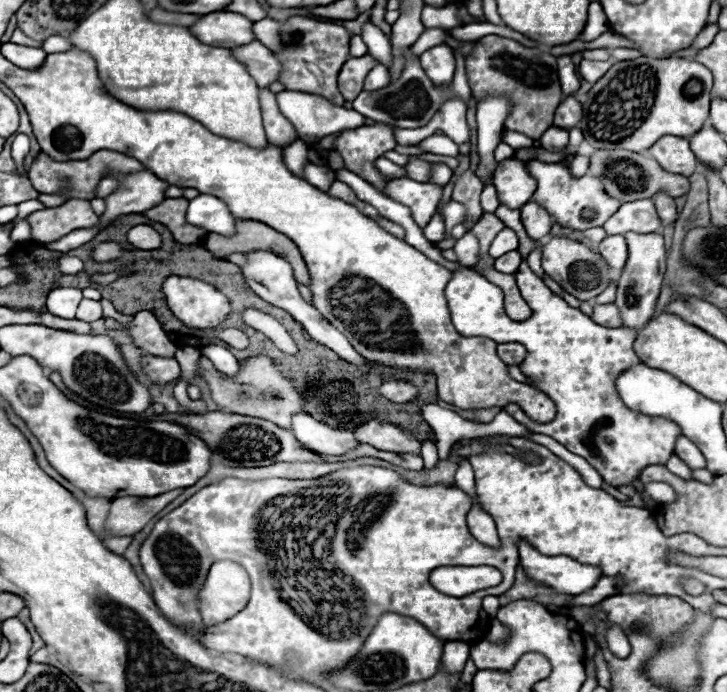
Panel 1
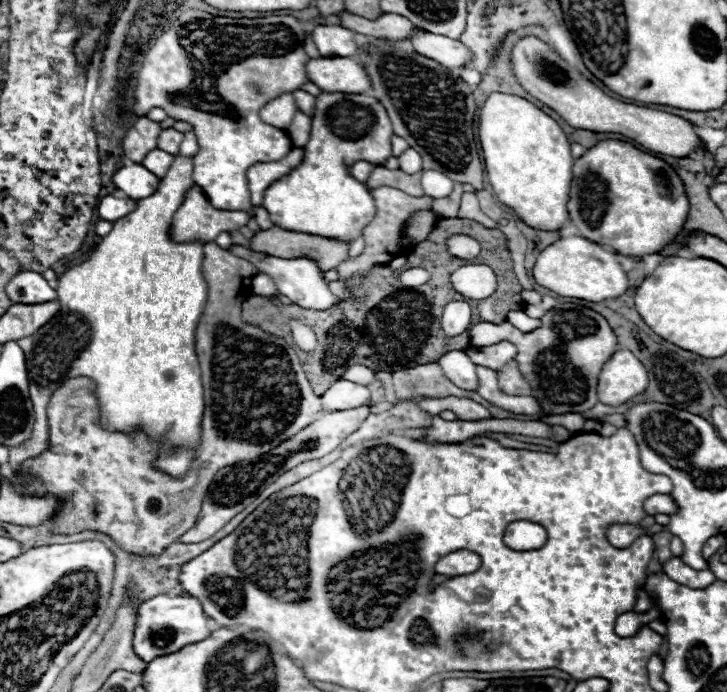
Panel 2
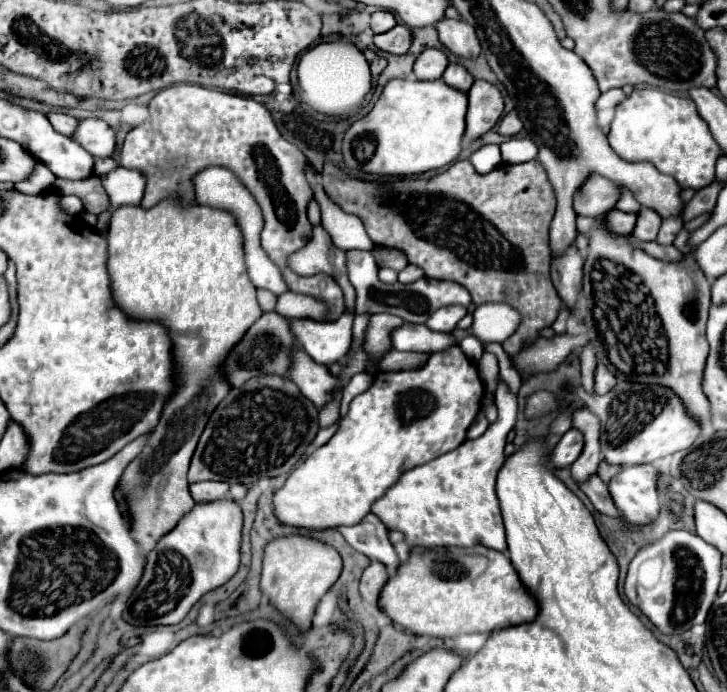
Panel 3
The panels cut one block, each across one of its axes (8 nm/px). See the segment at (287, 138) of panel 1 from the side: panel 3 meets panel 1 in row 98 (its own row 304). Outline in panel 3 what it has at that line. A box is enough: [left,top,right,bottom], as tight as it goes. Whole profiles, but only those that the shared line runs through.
[258,290,276,312]

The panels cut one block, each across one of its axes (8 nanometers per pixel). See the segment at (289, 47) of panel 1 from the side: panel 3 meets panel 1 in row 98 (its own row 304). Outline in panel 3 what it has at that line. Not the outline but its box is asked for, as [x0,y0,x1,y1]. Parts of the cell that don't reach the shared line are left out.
[120,84,344,318]

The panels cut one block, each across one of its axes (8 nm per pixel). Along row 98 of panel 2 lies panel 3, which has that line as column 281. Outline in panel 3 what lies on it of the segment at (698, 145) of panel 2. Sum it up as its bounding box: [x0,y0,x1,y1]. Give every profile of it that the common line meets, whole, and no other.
[260,536,342,632]

